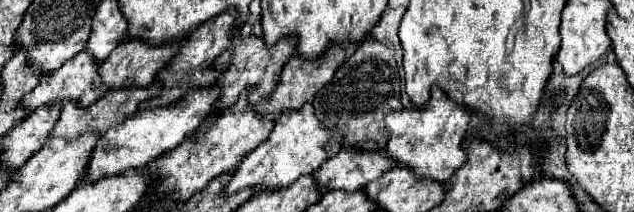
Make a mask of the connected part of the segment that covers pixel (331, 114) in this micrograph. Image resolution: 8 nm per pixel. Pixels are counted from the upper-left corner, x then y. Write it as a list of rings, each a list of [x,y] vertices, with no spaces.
[[[365,38],[355,52],[351,52],[343,66],[335,72],[335,78],[317,92],[313,106],[315,114],[321,122],[333,124],[345,132],[345,144],[353,146],[355,136],[353,130],[359,132],[359,146],[363,148],[383,148],[385,138],[385,116],[389,110],[403,108],[401,102],[401,78],[399,78],[399,66],[395,60],[393,48],[377,42],[375,38]]]

